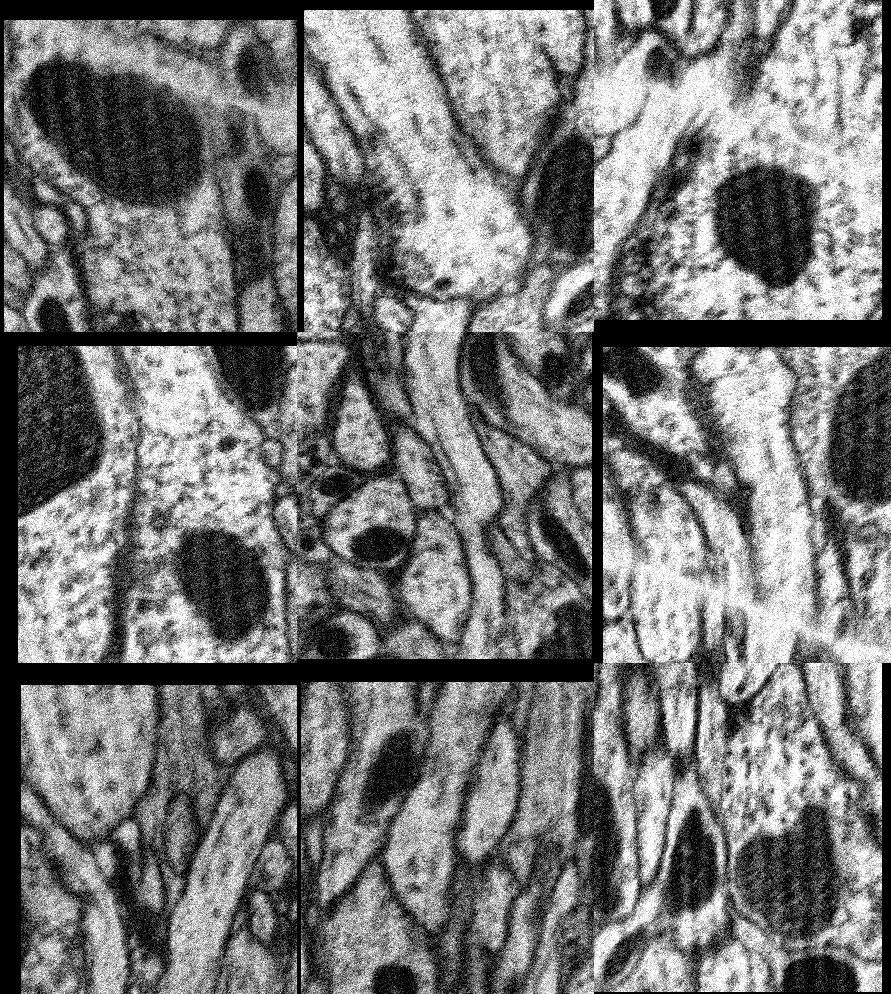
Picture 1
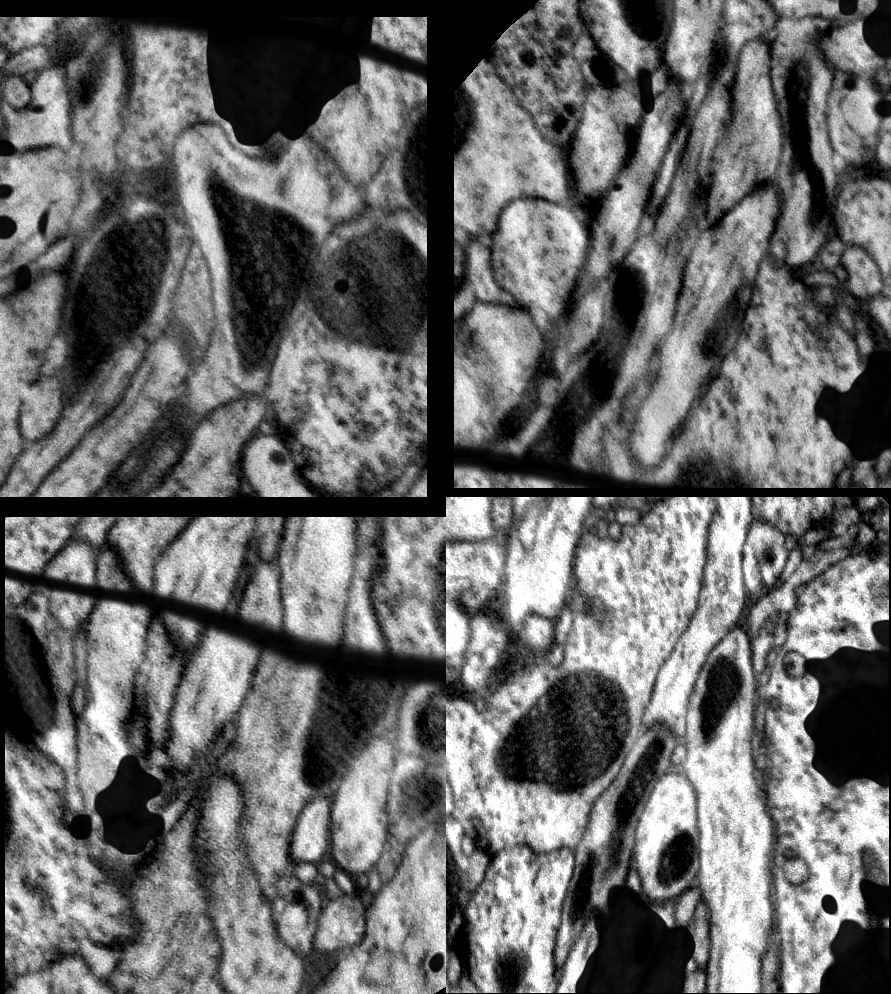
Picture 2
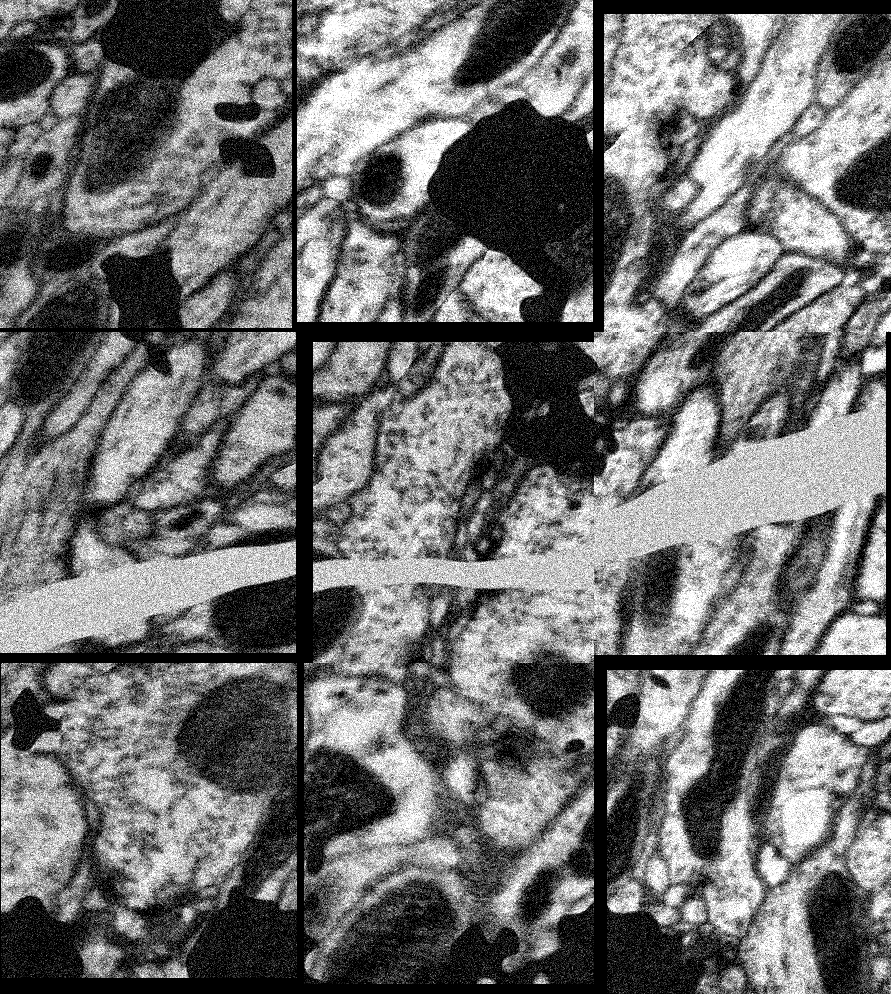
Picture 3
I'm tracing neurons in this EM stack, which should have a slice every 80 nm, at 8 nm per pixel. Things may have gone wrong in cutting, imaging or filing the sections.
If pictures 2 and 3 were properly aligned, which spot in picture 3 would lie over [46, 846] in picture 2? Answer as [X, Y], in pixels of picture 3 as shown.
[146, 697]

